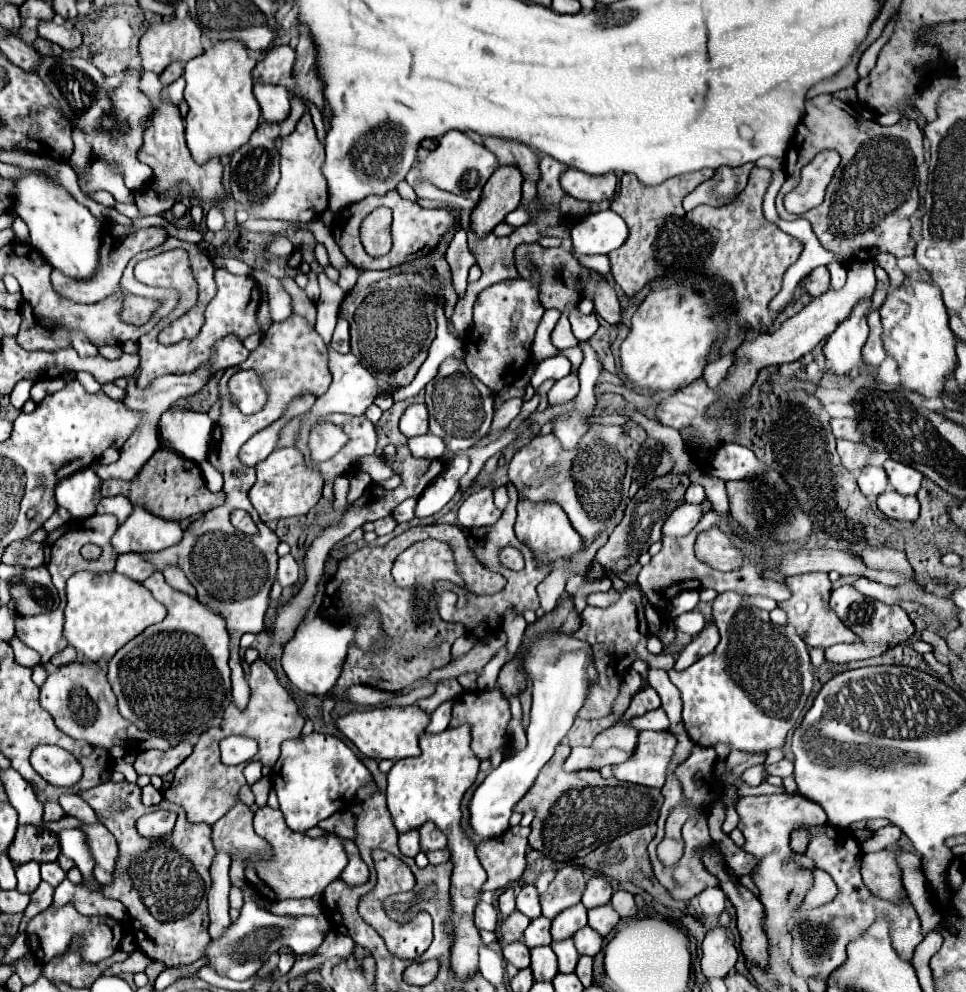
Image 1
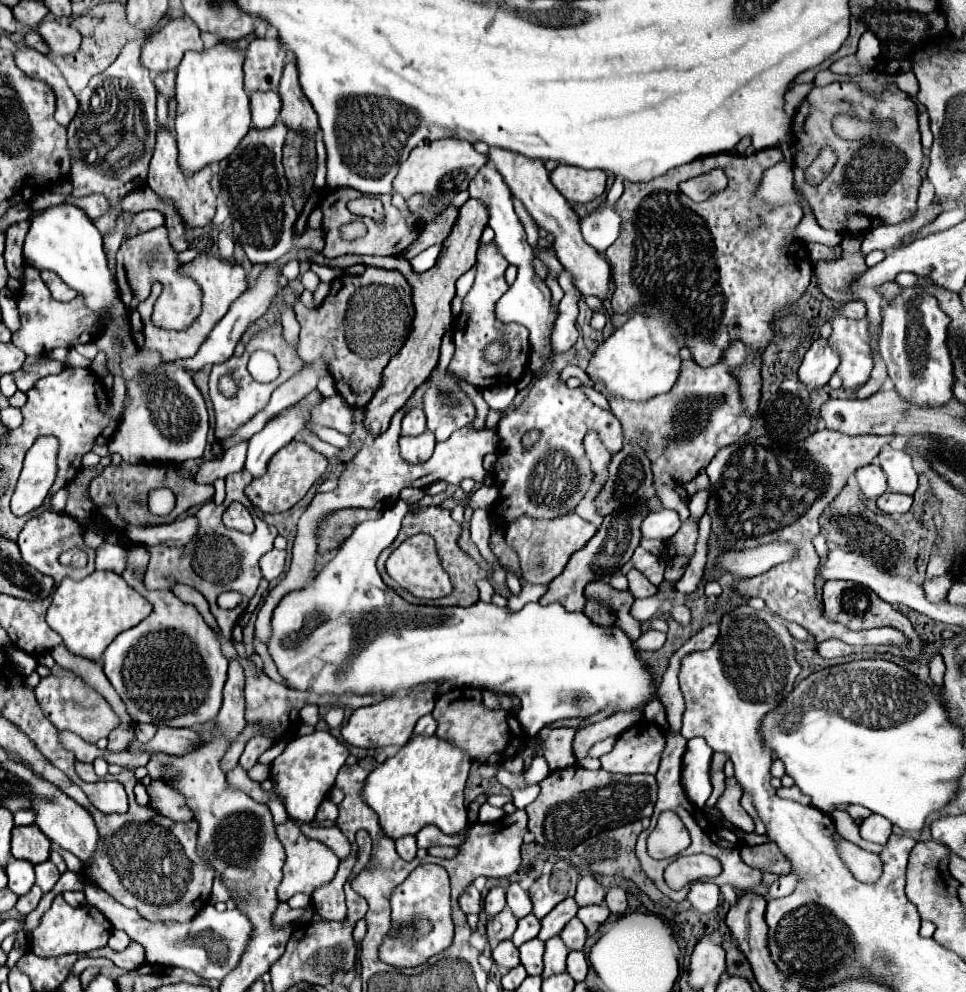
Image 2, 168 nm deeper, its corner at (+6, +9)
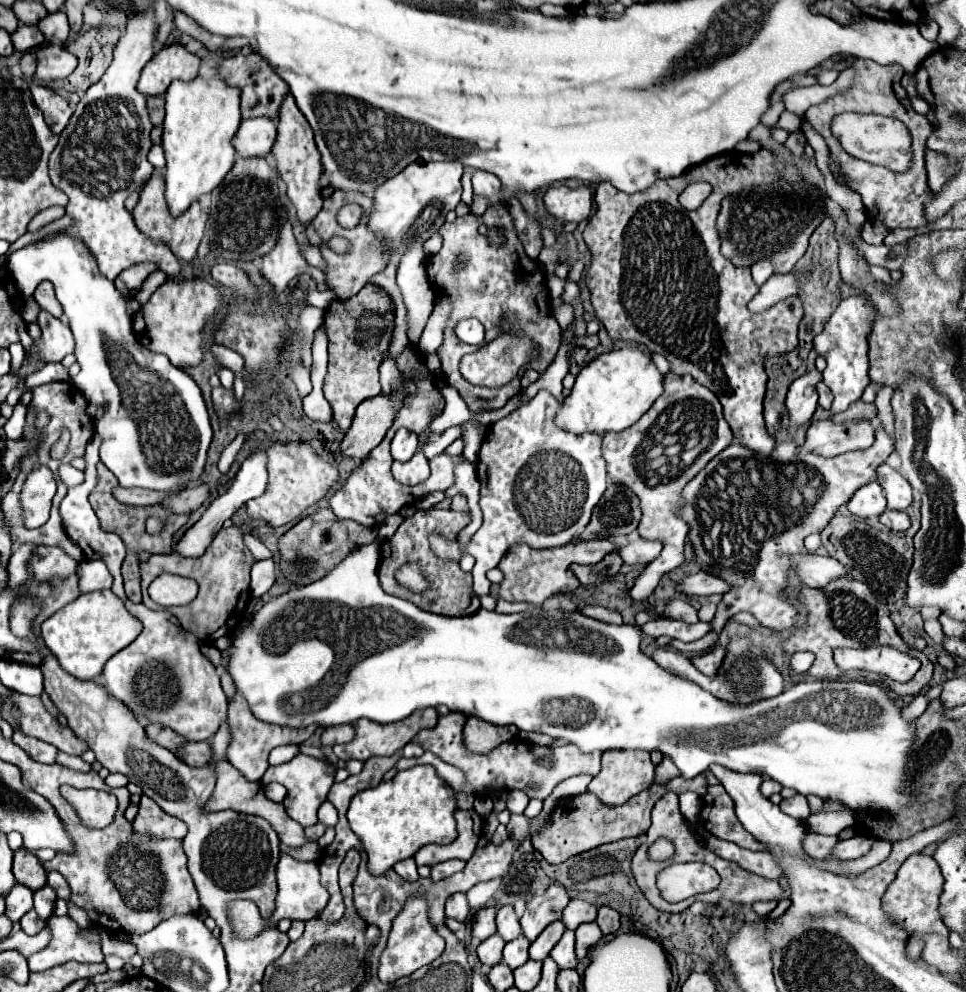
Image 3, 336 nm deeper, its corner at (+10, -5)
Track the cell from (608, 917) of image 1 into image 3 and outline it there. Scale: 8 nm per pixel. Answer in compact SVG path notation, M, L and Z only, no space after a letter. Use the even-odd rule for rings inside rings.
M594 921L592 923L582 923L576 929L576 955L578 955L578 959L582 961L588 955L590 947L594 947L600 939L602 939L602 931Z

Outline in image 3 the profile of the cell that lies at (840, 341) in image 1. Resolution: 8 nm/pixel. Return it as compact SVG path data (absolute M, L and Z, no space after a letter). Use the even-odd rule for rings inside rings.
M814 369L790 385L790 391L786 395L786 409L788 409L792 429L798 429L804 423L808 423L812 413L816 411L816 405L818 405L816 383L820 379L822 379L822 373Z

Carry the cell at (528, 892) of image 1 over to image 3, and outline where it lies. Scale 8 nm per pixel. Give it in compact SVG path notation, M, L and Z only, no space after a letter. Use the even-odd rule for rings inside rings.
M504 905L498 909L496 927L498 927L498 935L504 941L512 941L520 935L520 923L518 923L518 917L510 905Z

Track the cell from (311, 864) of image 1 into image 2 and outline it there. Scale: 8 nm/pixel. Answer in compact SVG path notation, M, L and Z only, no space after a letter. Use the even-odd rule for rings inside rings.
M288 819L286 823L276 825L276 835L278 835L280 843L286 849L286 863L284 863L284 869L282 869L284 877L282 877L282 881L278 885L278 899L280 901L288 901L294 893L308 893L308 895L312 895L312 891L316 887L328 883L334 877L334 873L338 869L336 853L330 847L326 847L324 843L306 837L296 821Z

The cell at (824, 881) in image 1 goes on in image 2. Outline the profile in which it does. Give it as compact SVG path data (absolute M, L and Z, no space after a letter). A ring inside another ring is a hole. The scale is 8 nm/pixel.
M788 873L788 875L780 877L778 881L774 881L770 885L770 897L776 899L776 897L790 895L796 889L796 883L798 883L798 873Z

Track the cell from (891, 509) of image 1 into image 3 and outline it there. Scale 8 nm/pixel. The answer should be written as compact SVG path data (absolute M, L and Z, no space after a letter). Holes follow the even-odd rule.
M884 511L882 513L882 517L880 517L880 521L888 527L888 529L892 529L892 531L906 531L908 527L910 527L910 517L906 515L906 513L902 513L902 511Z

